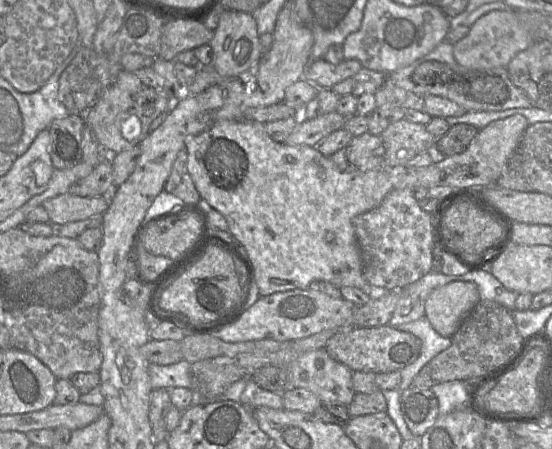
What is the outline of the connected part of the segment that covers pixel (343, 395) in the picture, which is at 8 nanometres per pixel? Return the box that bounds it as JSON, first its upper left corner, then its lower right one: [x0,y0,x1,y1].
[286,349,355,406]

